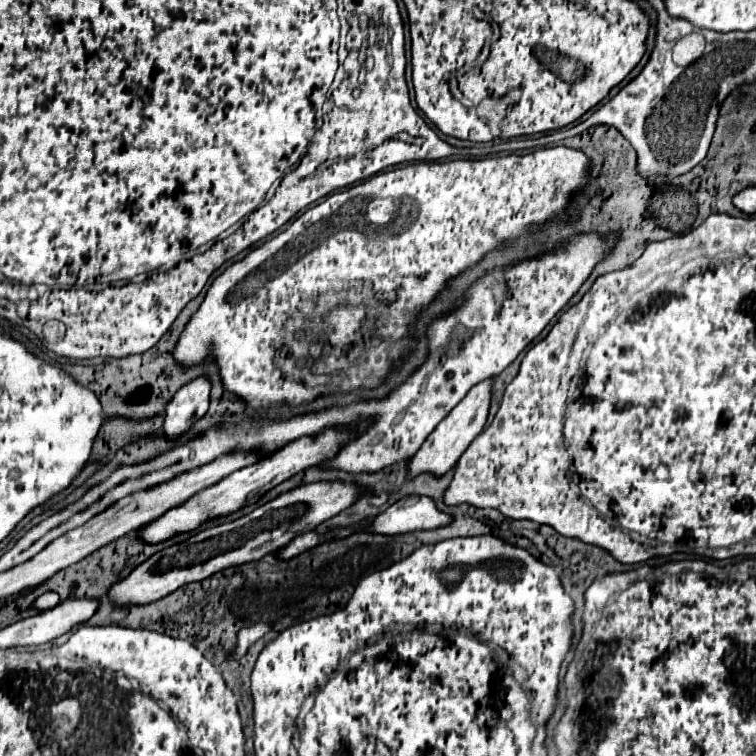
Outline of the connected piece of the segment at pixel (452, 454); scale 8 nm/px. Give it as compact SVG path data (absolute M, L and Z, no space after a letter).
M489 377L489 381L481 381L473 389L469 389L469 393L433 429L433 433L425 439L425 445L421 445L421 449L411 459L411 465L409 465L409 475L411 477L415 477L417 473L423 473L423 471L431 471L435 475L443 475L443 473L447 473L459 461L459 457L465 453L465 449L469 447L469 443L481 433L483 425L487 423L493 383L495 383L495 379Z

